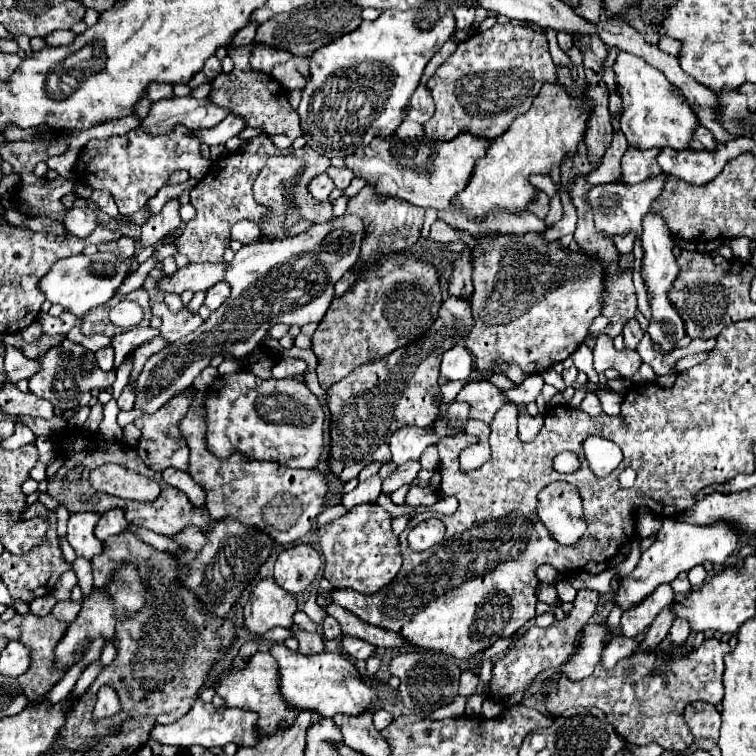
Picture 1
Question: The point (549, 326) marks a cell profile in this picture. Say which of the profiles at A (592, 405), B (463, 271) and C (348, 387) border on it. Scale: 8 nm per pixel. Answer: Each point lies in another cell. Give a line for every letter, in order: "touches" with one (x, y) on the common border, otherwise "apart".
A: apart
B: touches (472, 282)
C: touches (472, 322)

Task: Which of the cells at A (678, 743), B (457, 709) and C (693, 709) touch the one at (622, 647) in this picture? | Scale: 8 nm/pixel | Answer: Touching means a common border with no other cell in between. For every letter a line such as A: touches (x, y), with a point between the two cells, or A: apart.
A: touches (616, 664)
B: apart
C: apart

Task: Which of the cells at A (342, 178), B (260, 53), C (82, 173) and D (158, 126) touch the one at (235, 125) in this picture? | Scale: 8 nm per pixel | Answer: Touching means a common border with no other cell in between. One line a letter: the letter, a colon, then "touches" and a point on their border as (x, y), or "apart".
A: apart
B: apart
C: touches (194, 136)
D: touches (209, 127)

